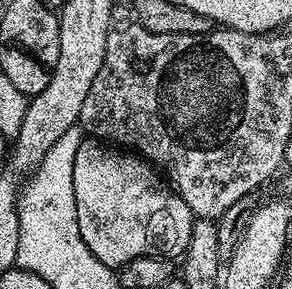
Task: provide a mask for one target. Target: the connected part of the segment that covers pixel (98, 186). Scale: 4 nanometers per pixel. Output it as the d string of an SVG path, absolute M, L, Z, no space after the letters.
M96 140L81 141L74 156L78 232L82 232L86 248L90 248L102 264L119 268L138 256L180 256L190 244L192 209L155 172L139 153Z

